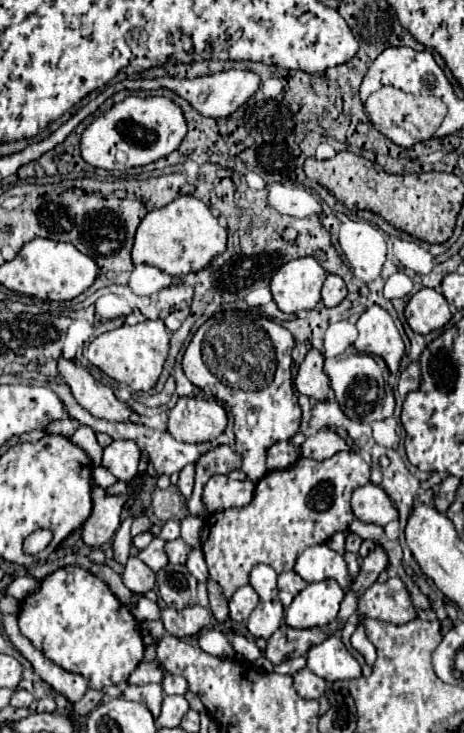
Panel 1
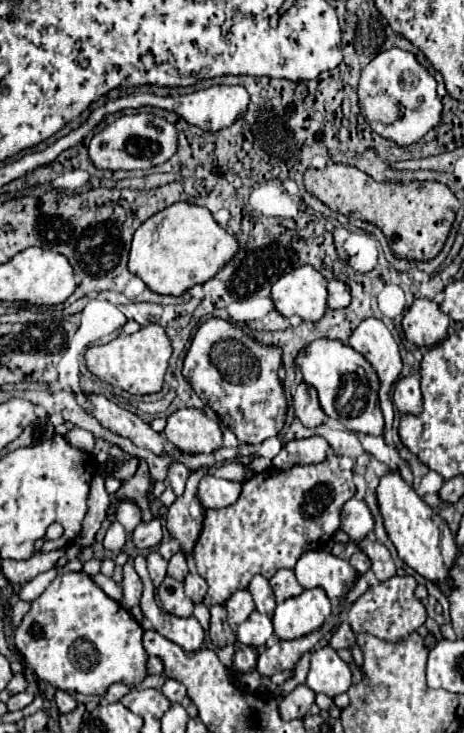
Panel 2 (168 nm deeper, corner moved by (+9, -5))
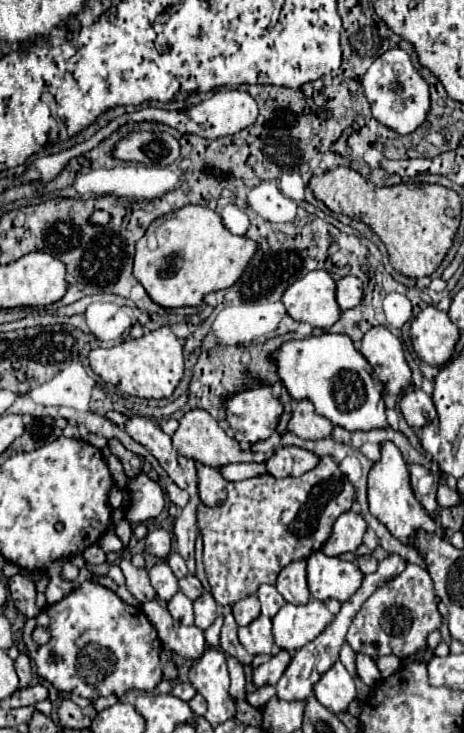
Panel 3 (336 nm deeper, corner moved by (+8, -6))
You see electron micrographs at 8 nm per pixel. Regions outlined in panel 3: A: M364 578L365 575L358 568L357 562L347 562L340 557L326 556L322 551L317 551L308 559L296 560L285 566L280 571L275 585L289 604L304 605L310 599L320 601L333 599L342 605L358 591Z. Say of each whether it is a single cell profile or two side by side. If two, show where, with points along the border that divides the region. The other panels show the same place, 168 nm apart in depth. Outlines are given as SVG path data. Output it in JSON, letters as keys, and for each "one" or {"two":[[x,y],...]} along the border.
{"A":{"two":[[307,559],[306,581],[311,598]]}}

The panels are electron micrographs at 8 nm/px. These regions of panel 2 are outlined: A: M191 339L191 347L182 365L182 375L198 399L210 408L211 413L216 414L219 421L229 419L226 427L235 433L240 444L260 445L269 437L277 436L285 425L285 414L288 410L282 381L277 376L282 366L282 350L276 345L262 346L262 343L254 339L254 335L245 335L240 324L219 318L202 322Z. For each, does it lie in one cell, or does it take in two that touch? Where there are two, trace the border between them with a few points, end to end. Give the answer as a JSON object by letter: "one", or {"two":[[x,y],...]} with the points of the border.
{"A":"one"}

